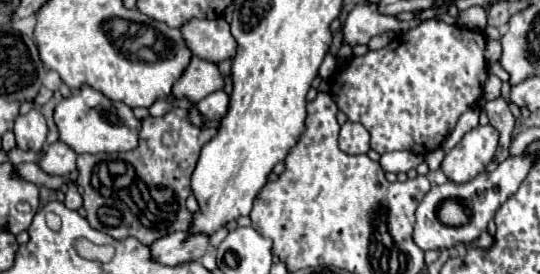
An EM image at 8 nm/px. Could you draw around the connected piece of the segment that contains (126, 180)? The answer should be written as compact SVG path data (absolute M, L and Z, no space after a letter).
M175 108L161 118L143 118L143 130L139 148L131 152L115 154L81 154L77 158L77 184L83 186L83 208L87 210L89 224L109 234L115 240L137 238L141 244L151 244L161 236L187 230L191 224L191 212L185 208L185 200L191 194L191 174L195 170L201 146L217 134L215 128L199 128L189 124L187 110Z

